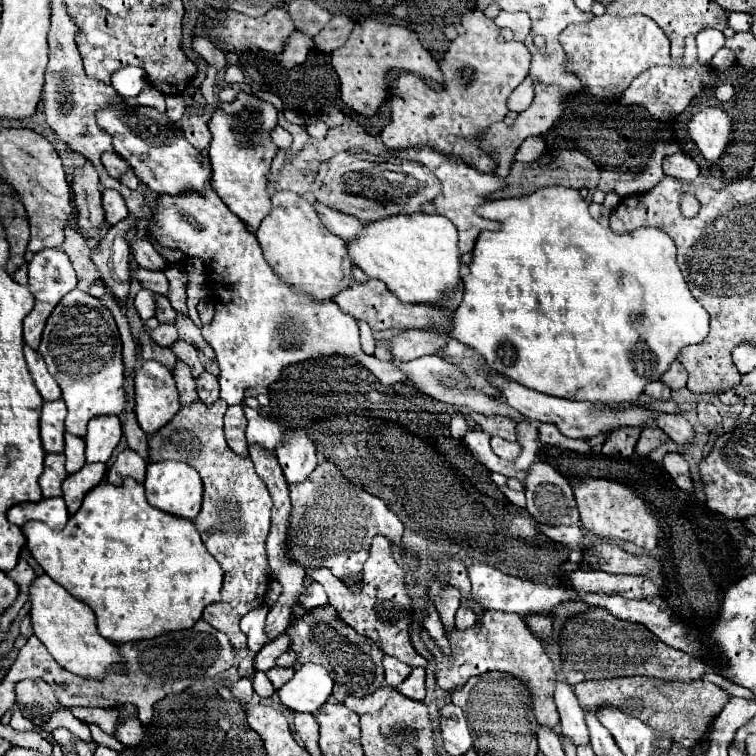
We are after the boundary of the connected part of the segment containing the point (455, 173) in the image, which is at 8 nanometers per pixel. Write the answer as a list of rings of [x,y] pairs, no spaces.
[[[413,147],[413,149],[403,149],[399,153],[401,159],[413,159],[413,161],[419,161],[423,163],[425,167],[429,167],[435,177],[441,181],[443,189],[441,193],[437,195],[437,199],[433,201],[433,205],[437,207],[437,213],[447,217],[459,231],[459,249],[461,253],[471,253],[473,247],[475,247],[475,241],[479,237],[481,231],[489,229],[489,231],[497,231],[501,227],[501,223],[497,221],[491,221],[491,219],[485,219],[485,217],[479,217],[477,215],[477,207],[483,205],[485,201],[489,201],[489,195],[499,191],[499,189],[505,189],[507,187],[507,181],[503,177],[497,177],[497,175],[485,175],[469,165],[465,165],[463,161],[457,161],[453,157],[445,157],[429,147]]]

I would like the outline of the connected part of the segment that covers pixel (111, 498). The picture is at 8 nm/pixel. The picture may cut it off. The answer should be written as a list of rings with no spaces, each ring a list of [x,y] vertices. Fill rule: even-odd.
[[[125,477],[121,485],[103,481],[91,489],[81,509],[69,517],[65,529],[57,531],[41,521],[29,521],[23,525],[23,533],[33,559],[53,581],[93,609],[99,633],[113,643],[153,639],[173,629],[187,629],[211,601],[221,599],[223,569],[205,549],[195,523],[149,505],[143,485],[131,477]]]

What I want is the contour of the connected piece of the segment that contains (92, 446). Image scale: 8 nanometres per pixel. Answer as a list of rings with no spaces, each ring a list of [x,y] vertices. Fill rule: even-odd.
[[[117,415],[91,419],[87,425],[87,433],[83,437],[87,461],[107,463],[119,439],[121,439],[121,421]]]

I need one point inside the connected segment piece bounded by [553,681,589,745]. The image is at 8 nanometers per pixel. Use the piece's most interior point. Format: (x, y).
(572, 721)

